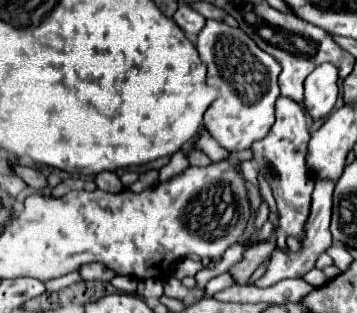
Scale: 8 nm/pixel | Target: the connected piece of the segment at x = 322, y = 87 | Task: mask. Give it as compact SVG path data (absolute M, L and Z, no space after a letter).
M322 63L308 75L304 87L306 115L314 121L326 117L338 99L338 69L332 63Z

